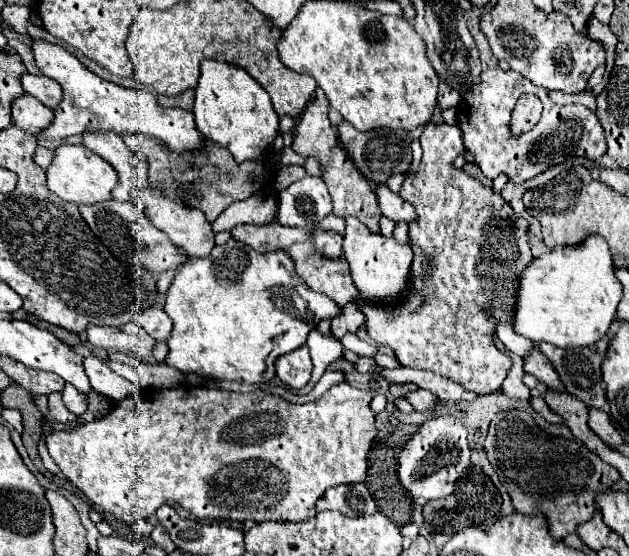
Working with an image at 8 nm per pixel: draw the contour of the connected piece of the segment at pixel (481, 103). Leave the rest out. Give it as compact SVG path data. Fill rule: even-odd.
M500 67L486 69L480 75L480 83L472 85L470 91L464 93L460 107L456 111L458 127L462 129L464 147L474 155L474 163L488 179L496 179L498 175L506 175L512 183L524 183L546 169L562 163L568 155L586 157L592 161L600 161L606 153L606 139L602 125L594 111L584 105L556 105L550 101L548 91L544 87L532 85L516 71L502 71ZM534 93L540 97L544 111L538 125L522 135L510 135L508 123L514 103L520 95Z

